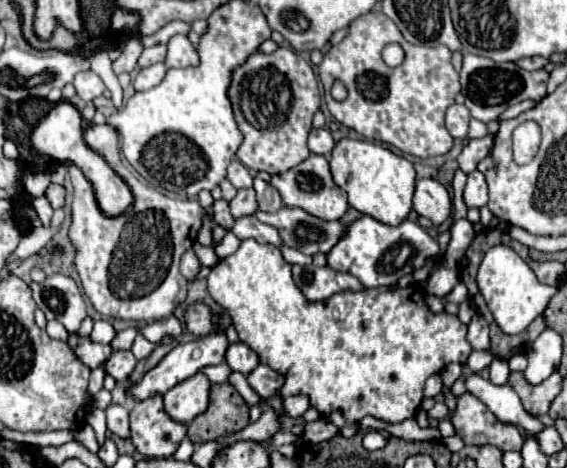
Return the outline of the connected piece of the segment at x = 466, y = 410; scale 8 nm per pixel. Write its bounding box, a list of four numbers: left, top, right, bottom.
[450,392,522,450]

